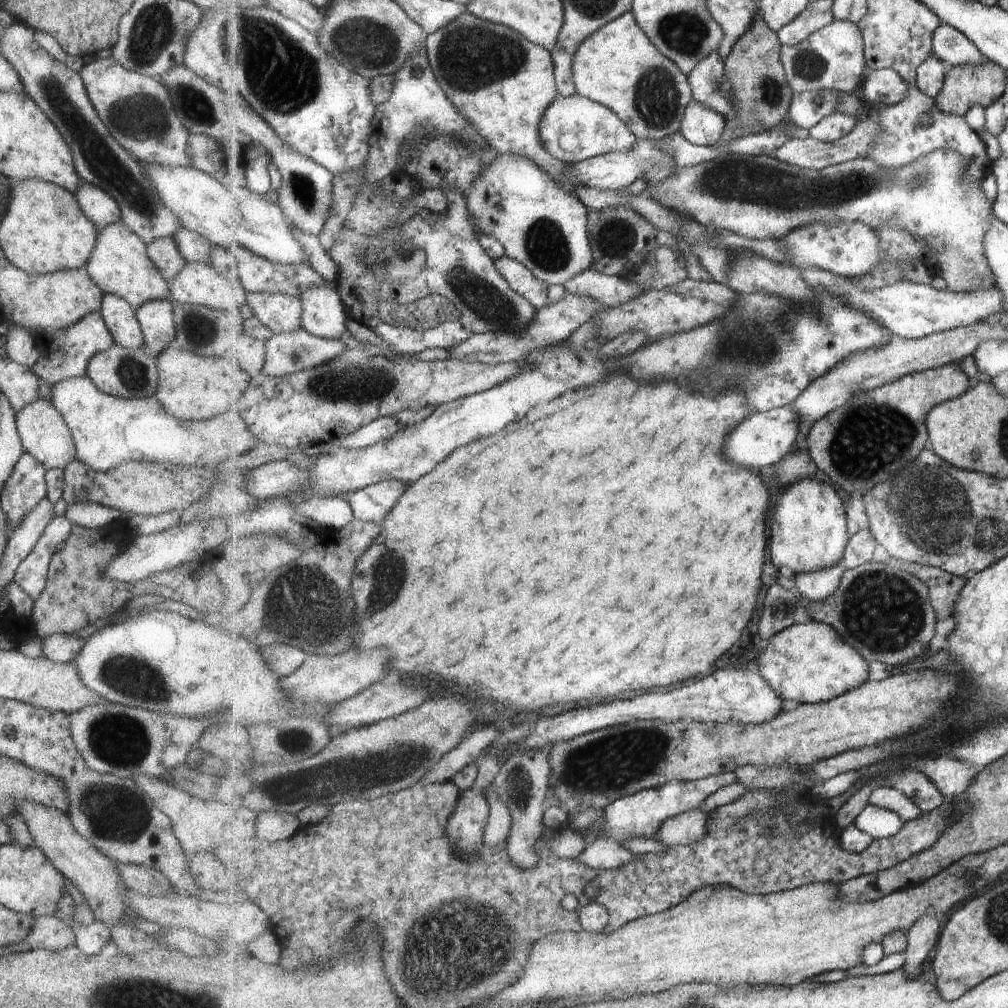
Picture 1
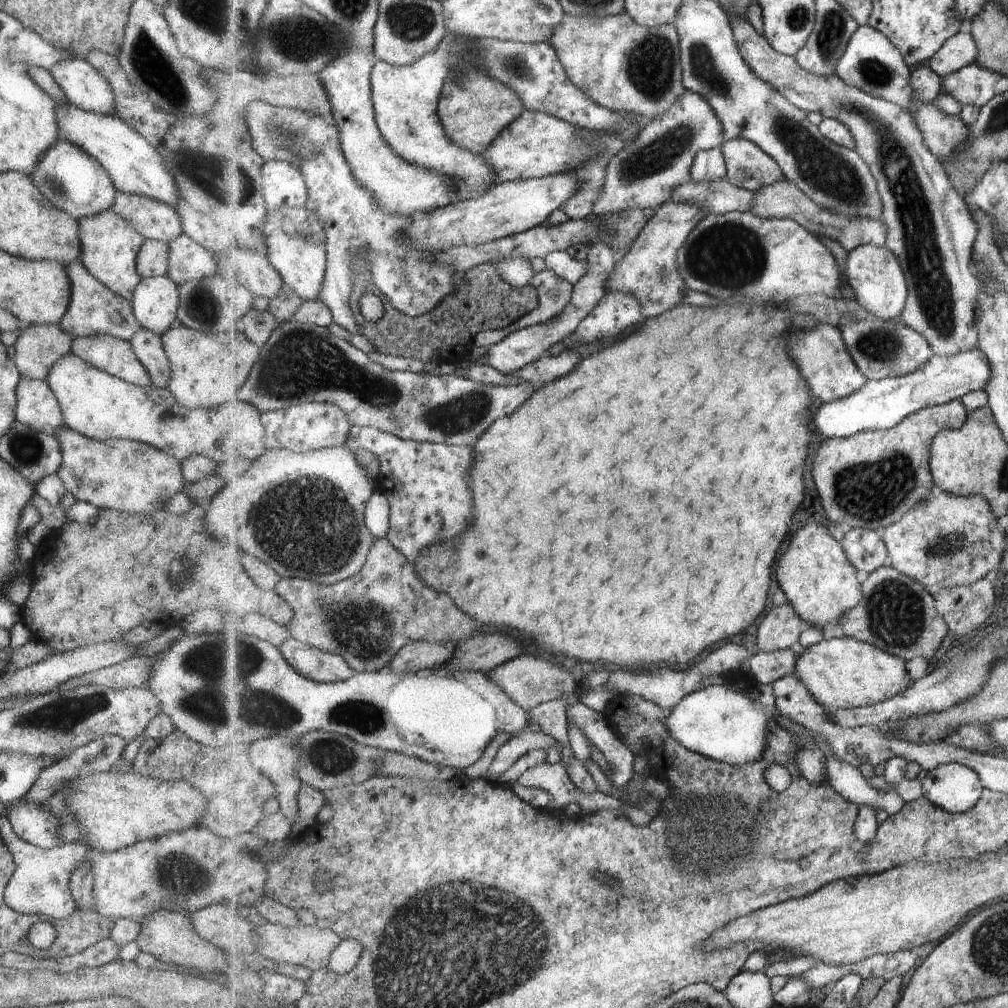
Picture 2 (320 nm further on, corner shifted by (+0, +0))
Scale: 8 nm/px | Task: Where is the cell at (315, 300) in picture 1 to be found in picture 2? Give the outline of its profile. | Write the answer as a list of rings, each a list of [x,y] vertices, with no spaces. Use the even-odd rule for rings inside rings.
[[[283,208],[268,212],[265,222],[265,240],[268,260],[289,286],[303,300],[314,301],[323,296],[327,276],[327,234],[315,212],[305,208]]]

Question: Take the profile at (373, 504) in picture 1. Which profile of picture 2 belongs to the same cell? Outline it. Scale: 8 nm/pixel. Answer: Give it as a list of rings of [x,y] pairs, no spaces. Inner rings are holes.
[[[353,426],[344,448],[353,451],[363,448],[363,450],[371,451],[378,459],[380,463],[379,492],[387,498],[391,508],[390,530],[387,538],[409,558],[411,563],[415,563],[423,548],[431,544],[439,544],[441,540],[443,542],[453,540],[465,532],[471,518],[471,510],[473,510],[473,494],[469,488],[469,474],[475,464],[473,445],[459,447],[458,445],[402,440],[374,427]]]

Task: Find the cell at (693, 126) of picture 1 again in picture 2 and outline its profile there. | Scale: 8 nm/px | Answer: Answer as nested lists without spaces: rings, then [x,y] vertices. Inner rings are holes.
[[[722,146],[703,150],[695,156],[695,163],[691,170],[693,182],[715,182],[727,176],[727,164]]]

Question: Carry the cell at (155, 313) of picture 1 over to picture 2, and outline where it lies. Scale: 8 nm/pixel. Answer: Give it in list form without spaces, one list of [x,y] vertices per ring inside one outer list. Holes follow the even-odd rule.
[[[166,275],[143,278],[133,290],[130,306],[140,327],[161,334],[176,324],[177,285]]]

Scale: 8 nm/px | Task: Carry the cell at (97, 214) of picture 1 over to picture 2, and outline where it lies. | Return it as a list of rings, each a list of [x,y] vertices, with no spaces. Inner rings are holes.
[[[59,138],[41,154],[35,170],[28,175],[39,192],[55,208],[81,219],[101,214],[111,208],[116,190],[111,185],[107,172],[85,150],[63,138]]]

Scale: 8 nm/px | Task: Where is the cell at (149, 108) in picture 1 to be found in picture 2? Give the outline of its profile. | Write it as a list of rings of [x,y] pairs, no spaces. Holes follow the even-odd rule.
[[[81,58],[57,62],[48,70],[52,80],[62,92],[66,103],[85,112],[109,114],[119,118],[113,110],[113,92],[110,83],[99,74],[92,64]]]

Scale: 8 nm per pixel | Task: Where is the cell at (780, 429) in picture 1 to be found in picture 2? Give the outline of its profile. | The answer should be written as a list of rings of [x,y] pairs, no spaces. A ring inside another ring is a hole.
[[[979,346],[973,350],[959,350],[955,356],[935,354],[931,362],[927,362],[911,374],[869,380],[861,390],[853,392],[847,398],[821,403],[811,422],[826,439],[848,439],[867,431],[888,430],[923,408],[947,404],[976,390],[985,391],[989,378],[991,366],[987,362],[985,352]]]

